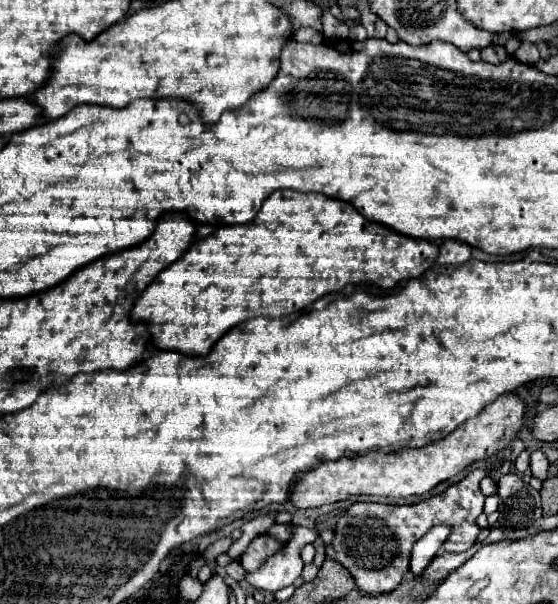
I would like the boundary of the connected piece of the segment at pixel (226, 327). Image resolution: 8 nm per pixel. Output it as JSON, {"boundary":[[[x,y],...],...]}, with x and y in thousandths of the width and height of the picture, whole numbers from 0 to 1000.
{"boundary":[[[505,313],[505,316],[491,316],[470,339],[470,346],[462,349],[462,356],[437,373],[398,373],[391,376],[384,386],[376,386],[366,396],[348,399],[337,416],[305,442],[297,442],[254,485],[251,495],[244,495],[240,508],[237,508],[237,531],[240,535],[265,535],[265,551],[272,551],[272,568],[290,578],[290,581],[323,581],[326,588],[369,588],[380,571],[405,551],[412,548],[423,535],[434,535],[437,528],[455,528],[455,525],[477,525],[477,528],[495,528],[505,522],[516,522],[523,515],[541,515],[545,508],[552,508],[556,502],[563,502],[566,495],[573,495],[584,485],[602,485],[609,478],[616,478],[620,472],[634,469],[659,469],[659,472],[677,472],[685,478],[699,478],[706,472],[713,472],[717,465],[728,462],[742,462],[753,459],[763,445],[771,445],[781,435],[781,422],[785,422],[785,406],[760,399],[760,396],[738,396],[728,389],[717,389],[681,369],[667,369],[659,363],[652,363],[627,336],[613,336],[591,326],[581,326],[573,320],[530,320],[523,313]]]}

